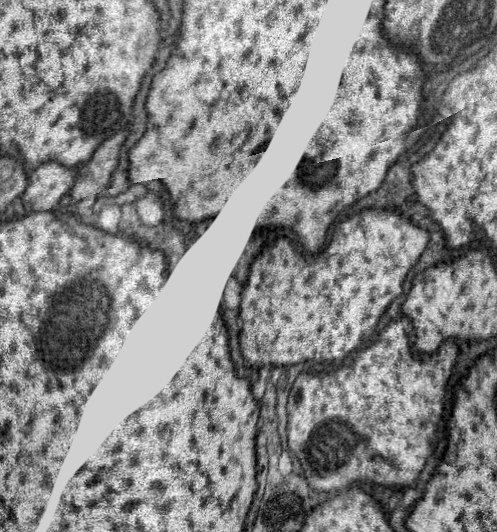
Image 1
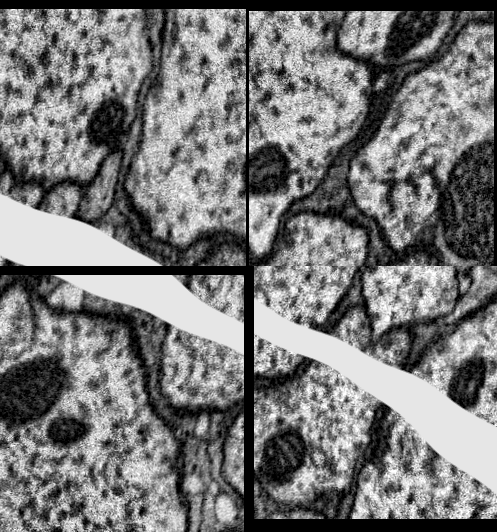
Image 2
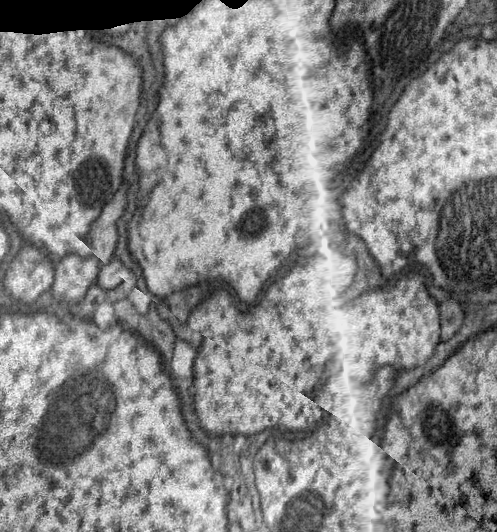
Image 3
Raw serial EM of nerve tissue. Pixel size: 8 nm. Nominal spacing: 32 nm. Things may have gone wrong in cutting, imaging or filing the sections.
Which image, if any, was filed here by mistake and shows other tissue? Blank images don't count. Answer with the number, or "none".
none

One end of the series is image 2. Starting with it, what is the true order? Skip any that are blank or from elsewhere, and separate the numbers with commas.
2, 1, 3

